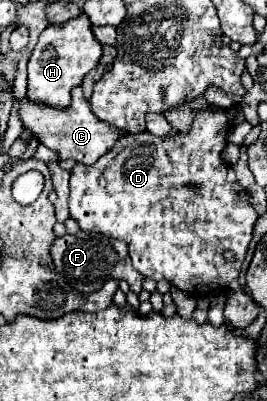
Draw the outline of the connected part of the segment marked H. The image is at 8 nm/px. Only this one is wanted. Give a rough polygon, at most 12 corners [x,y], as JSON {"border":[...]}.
{"border":[[87,16],[47,26],[27,98],[69,108],[101,58]]}

